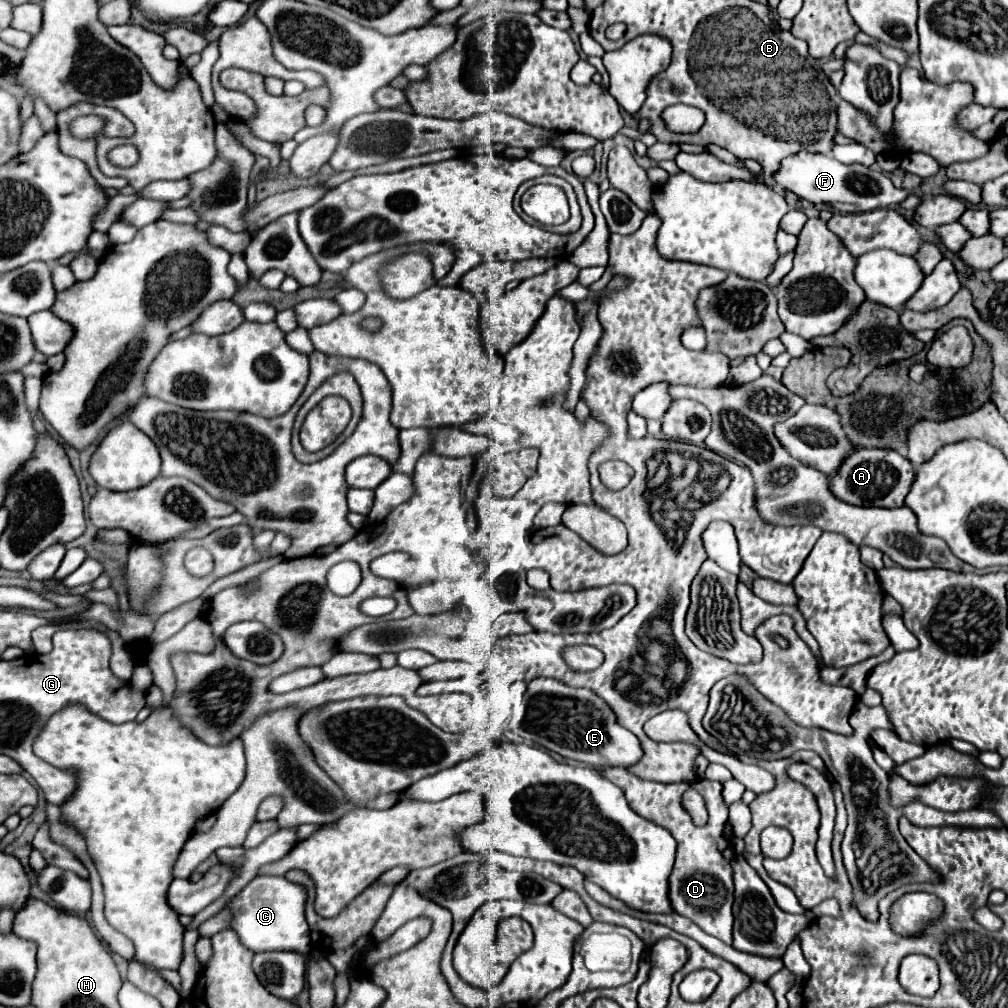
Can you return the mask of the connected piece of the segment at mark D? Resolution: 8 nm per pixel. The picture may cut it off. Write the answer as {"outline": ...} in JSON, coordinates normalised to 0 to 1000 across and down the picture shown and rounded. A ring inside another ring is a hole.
{"outline":[[[595,762],[597,770],[603,770],[613,782],[617,782],[625,802],[651,815],[657,817],[661,823],[667,825],[667,829],[673,835],[671,845],[671,857],[665,869],[665,895],[667,901],[685,911],[688,917],[692,917],[698,925],[714,931],[720,937],[726,937],[726,887],[728,887],[728,875],[726,875],[726,861],[724,853],[728,853],[730,845],[722,829],[716,827],[716,821],[722,813],[722,800],[716,794],[716,778],[704,776],[704,774],[692,774],[688,782],[698,790],[702,798],[702,819],[690,821],[687,817],[687,810],[683,810],[681,802],[677,800],[677,778],[655,778],[655,776],[643,776],[635,774],[627,768],[623,768],[619,762]]]}

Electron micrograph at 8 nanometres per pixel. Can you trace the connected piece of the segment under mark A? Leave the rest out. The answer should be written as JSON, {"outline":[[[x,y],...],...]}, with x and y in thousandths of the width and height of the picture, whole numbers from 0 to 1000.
{"outline":[[[855,444],[855,446],[845,446],[833,460],[831,468],[823,470],[823,486],[827,488],[829,494],[847,502],[891,504],[897,500],[905,476],[907,476],[907,466],[903,456],[893,452],[889,446]]]}

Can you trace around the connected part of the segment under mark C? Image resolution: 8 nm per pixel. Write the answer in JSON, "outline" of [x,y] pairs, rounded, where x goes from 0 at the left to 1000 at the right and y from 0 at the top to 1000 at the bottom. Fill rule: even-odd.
{"outline":[[[254,869],[224,899],[230,901],[230,923],[236,925],[242,938],[252,944],[296,944],[308,946],[308,921],[302,909],[304,881],[286,875],[280,869]]]}

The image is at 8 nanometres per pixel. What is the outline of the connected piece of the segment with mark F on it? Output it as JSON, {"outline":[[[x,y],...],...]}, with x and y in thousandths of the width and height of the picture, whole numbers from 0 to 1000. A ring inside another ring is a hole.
{"outline":[[[792,151],[776,159],[776,167],[770,171],[770,181],[780,188],[786,188],[794,196],[800,196],[808,202],[821,202],[831,210],[865,210],[871,206],[879,206],[883,202],[895,200],[903,190],[891,188],[885,179],[873,169],[859,167],[855,163],[835,163],[825,155]]]}

